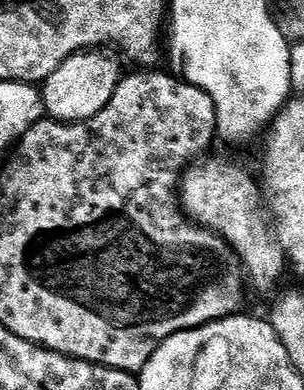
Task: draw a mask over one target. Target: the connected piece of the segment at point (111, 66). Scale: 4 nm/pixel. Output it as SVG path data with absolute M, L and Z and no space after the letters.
M85 51L76 53L58 71L48 76L42 85L42 100L44 113L56 123L75 123L85 121L98 111L102 111L110 103L121 82L120 65L112 57L107 57L104 51Z

